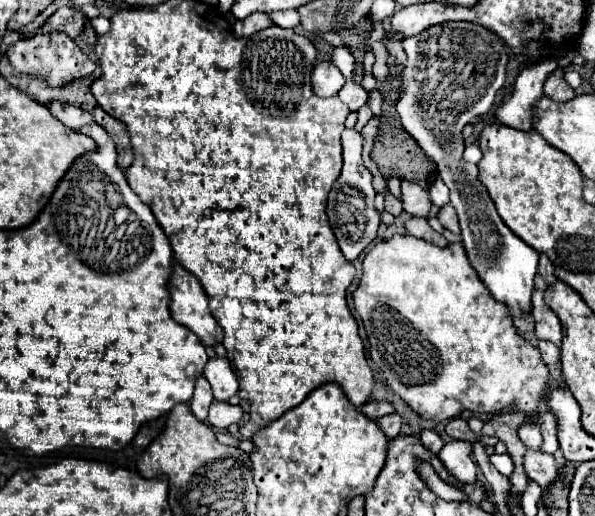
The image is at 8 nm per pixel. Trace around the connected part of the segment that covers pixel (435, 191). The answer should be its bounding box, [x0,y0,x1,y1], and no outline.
[430,176,448,208]

